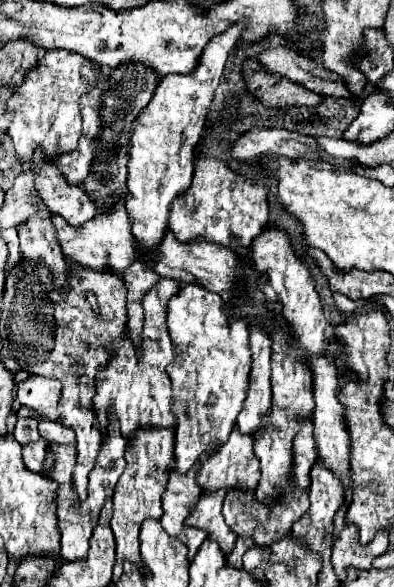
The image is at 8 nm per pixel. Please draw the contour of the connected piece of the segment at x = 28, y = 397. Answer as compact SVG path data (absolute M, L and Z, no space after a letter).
M30 376L16 384L16 399L22 406L28 406L32 410L44 410L54 408L60 400L62 384L56 378L44 378L44 376Z

